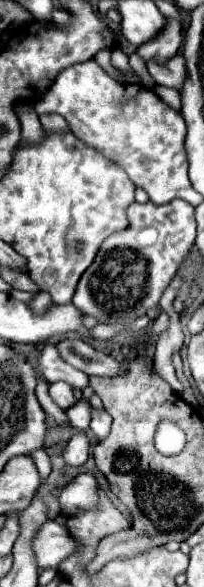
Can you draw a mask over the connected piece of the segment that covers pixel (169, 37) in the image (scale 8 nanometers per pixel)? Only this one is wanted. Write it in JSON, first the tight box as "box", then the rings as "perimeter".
{"box":[137,18,181,62],"perimeter":[[[165,18],[163,32],[157,32],[157,38],[147,40],[137,48],[137,54],[143,60],[157,60],[165,62],[179,52],[181,46],[181,24],[175,18]]]}

